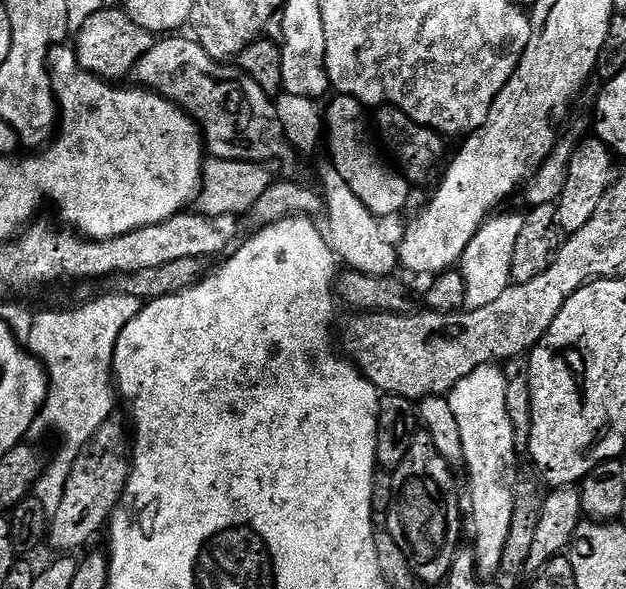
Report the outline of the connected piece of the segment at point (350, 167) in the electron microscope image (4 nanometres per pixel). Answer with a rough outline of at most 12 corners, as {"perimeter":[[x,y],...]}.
{"perimeter":[[345,95],[324,113],[329,156],[352,195],[378,219],[412,192],[362,142],[362,102]]}

